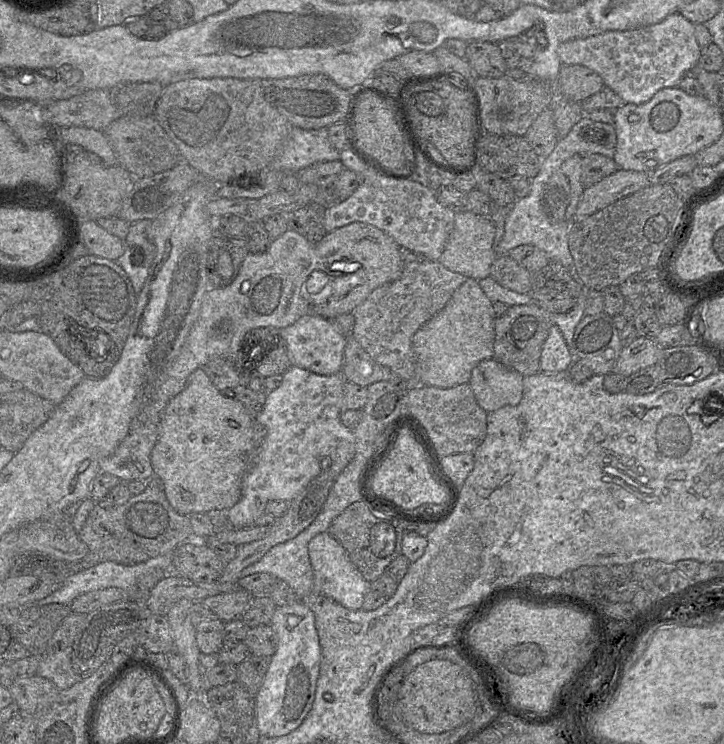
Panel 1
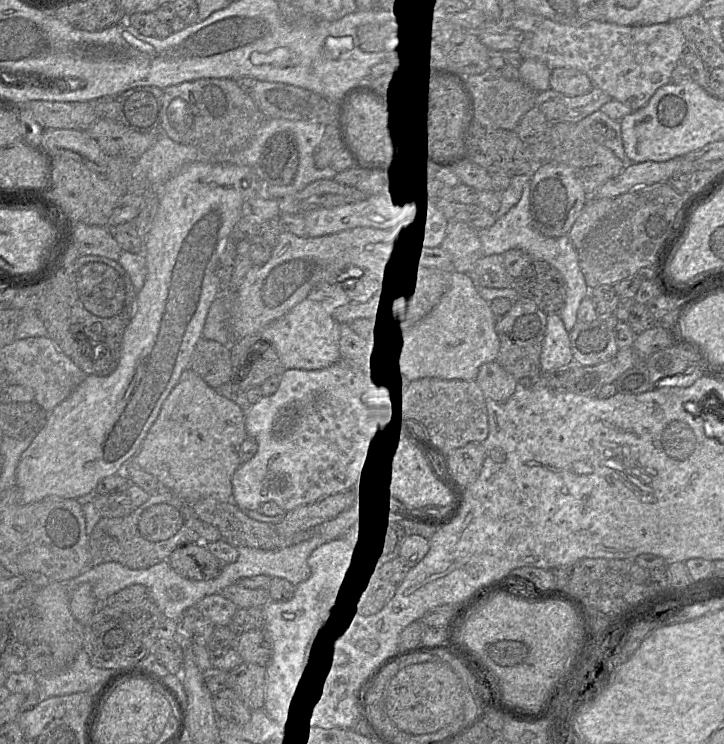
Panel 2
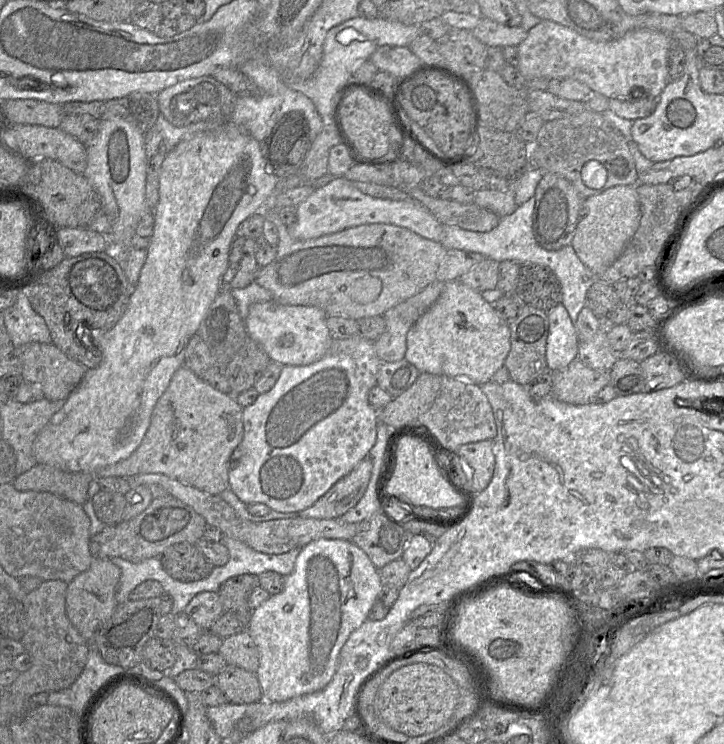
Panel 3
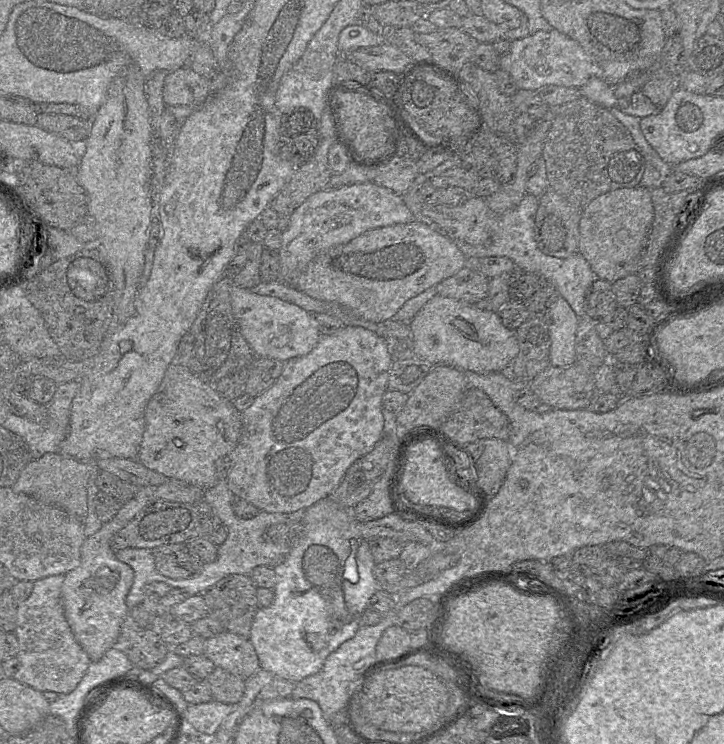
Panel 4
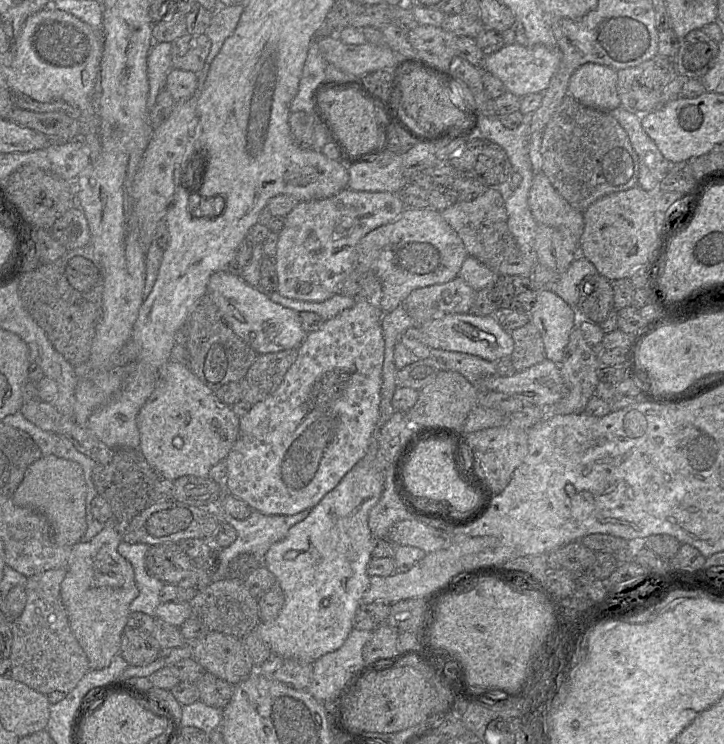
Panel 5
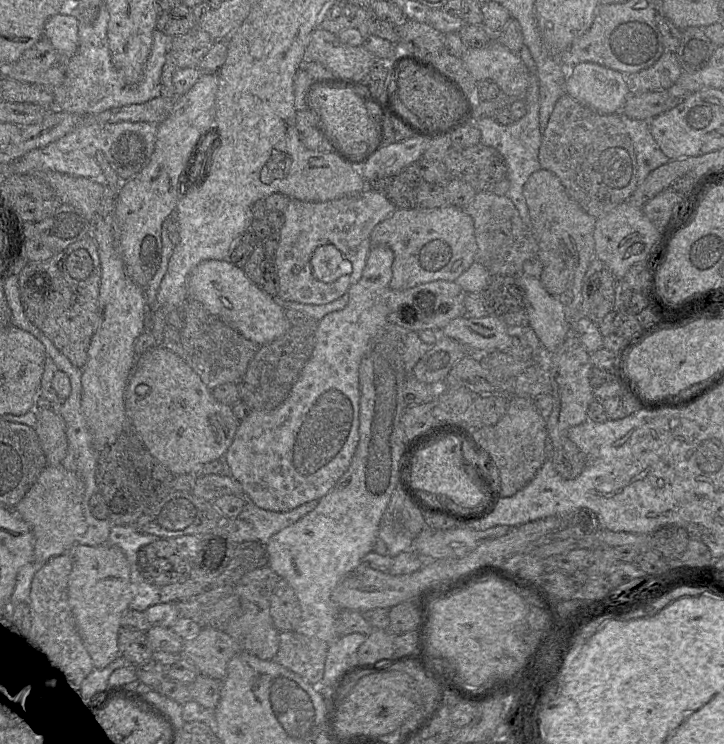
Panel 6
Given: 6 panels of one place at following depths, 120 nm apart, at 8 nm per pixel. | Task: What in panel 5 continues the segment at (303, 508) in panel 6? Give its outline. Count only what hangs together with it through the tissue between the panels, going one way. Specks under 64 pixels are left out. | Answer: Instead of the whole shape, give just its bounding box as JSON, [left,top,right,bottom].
[212,499,311,581]

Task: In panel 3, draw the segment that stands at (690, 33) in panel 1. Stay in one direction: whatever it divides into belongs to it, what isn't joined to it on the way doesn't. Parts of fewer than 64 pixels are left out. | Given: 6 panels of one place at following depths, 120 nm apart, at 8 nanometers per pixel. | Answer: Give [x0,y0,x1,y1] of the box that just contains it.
[516,20,672,100]

